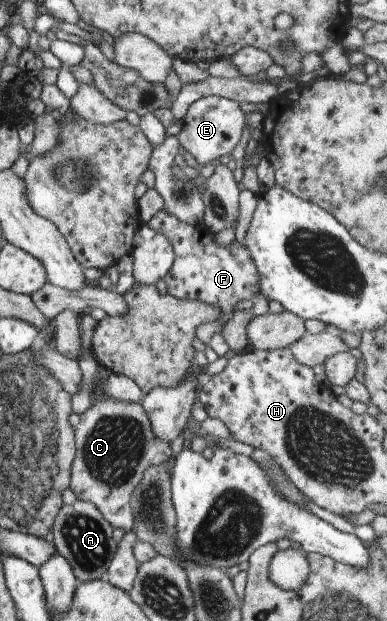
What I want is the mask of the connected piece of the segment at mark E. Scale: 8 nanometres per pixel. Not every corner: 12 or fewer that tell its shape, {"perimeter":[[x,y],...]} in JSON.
{"perimeter":[[233,100],[189,104],[177,143],[201,168],[227,155],[244,113]]}

